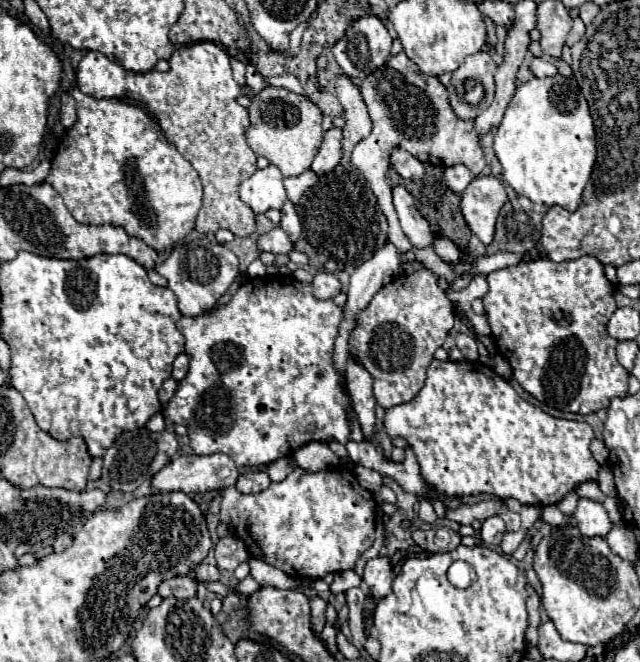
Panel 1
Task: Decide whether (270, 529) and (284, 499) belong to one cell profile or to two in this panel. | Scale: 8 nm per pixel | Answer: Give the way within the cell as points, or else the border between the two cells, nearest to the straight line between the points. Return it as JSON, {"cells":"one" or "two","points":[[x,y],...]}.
{"cells":"one","points":[[278,513]]}

